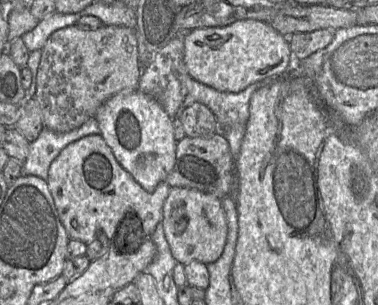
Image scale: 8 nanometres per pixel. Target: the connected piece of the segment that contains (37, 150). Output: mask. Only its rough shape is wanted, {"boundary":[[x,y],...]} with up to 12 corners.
{"boundary":[[95,117],[67,133],[44,127],[29,145],[22,174],[47,181],[67,145],[98,134]]}

